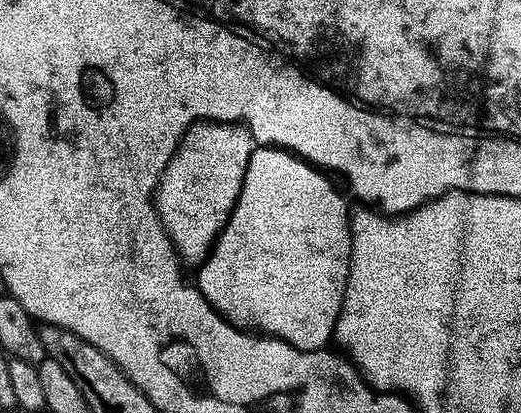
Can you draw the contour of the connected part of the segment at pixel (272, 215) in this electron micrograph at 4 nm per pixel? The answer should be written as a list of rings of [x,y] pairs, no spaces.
[[[266,153],[266,156],[250,160],[248,173],[244,177],[242,192],[234,212],[226,223],[226,228],[218,236],[210,258],[201,264],[202,271],[196,278],[196,286],[210,306],[228,321],[236,321],[236,325],[251,333],[261,333],[275,339],[282,339],[292,345],[297,351],[320,351],[327,346],[326,342],[334,339],[334,331],[338,328],[338,318],[344,305],[346,287],[350,283],[350,220],[351,208],[346,208],[346,199],[329,183],[327,176],[321,170],[315,169],[306,160],[297,158],[289,153]]]

